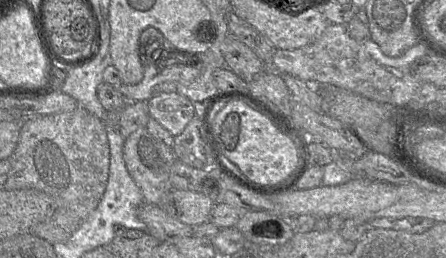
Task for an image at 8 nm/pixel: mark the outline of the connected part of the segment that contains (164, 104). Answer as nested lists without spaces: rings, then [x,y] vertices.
[[[155,93],[146,104],[149,116],[173,136],[181,134],[195,116],[193,102],[177,93]]]

